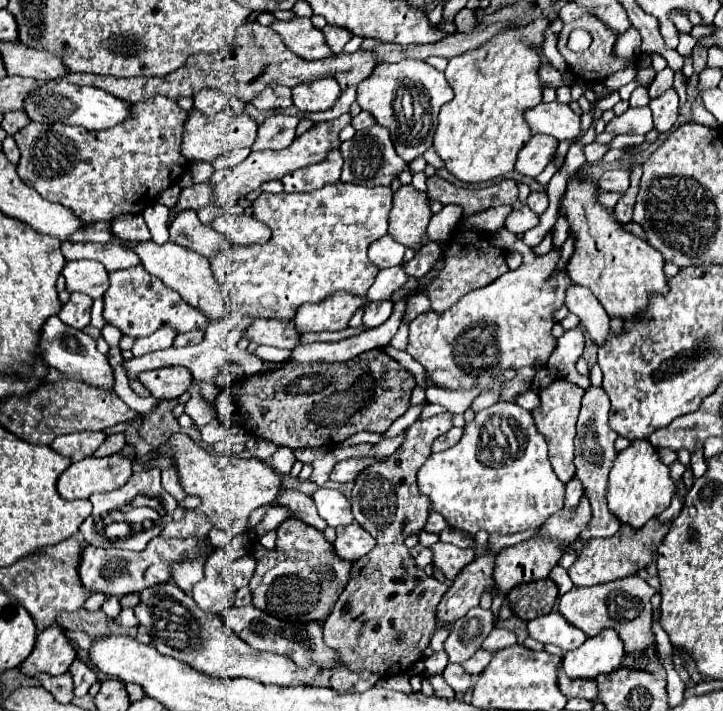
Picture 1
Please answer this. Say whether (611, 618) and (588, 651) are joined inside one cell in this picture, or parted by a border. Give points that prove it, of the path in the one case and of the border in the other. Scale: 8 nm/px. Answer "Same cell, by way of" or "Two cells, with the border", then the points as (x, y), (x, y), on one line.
Two cells, with the border (588, 637), (596, 636), (603, 628), (612, 628), (619, 633), (619, 638), (623, 641), (626, 654)

